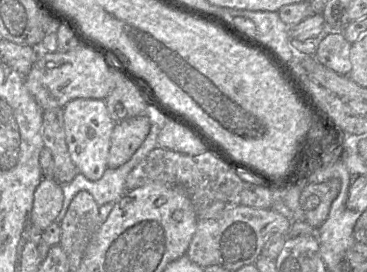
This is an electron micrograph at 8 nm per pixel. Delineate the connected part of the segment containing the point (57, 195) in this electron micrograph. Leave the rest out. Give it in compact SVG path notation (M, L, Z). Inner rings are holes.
M42 177L34 191L31 223L45 230L54 222L63 204L63 193L53 178Z

